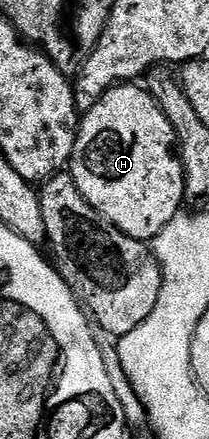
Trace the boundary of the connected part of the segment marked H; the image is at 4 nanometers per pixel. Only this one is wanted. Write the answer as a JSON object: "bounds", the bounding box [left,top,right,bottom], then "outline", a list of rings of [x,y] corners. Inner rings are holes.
{"bounds":[68,83,186,243],"outline":[[[123,83],[115,85],[100,99],[100,103],[96,103],[96,107],[85,110],[84,116],[81,118],[78,127],[78,138],[76,139],[76,147],[74,153],[70,156],[68,172],[74,178],[76,187],[80,191],[80,195],[84,195],[84,199],[95,211],[95,214],[107,226],[119,229],[124,235],[128,235],[137,241],[147,243],[153,242],[156,235],[160,235],[160,231],[164,231],[164,227],[168,227],[168,223],[172,223],[172,219],[183,208],[182,201],[186,197],[186,188],[184,187],[184,171],[182,170],[182,160],[178,158],[176,152],[176,134],[172,123],[168,123],[168,119],[164,115],[164,111],[160,111],[160,107],[156,103],[156,99],[138,83]]]}

